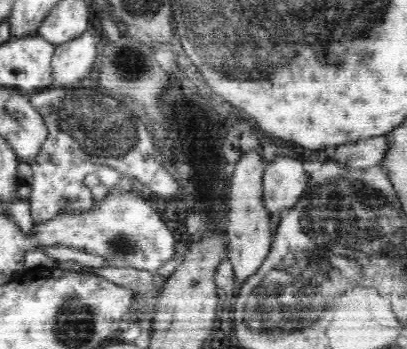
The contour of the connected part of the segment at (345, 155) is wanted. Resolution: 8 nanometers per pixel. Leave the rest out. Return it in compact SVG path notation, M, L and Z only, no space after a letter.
M375 137L375 139L365 139L363 143L351 143L351 145L337 146L328 150L334 155L336 161L341 161L343 165L351 168L368 168L375 164L380 164L383 155L386 155L389 142L385 137Z

